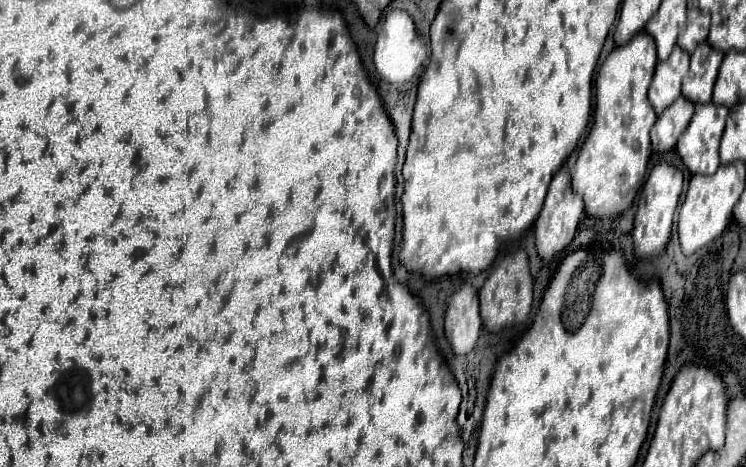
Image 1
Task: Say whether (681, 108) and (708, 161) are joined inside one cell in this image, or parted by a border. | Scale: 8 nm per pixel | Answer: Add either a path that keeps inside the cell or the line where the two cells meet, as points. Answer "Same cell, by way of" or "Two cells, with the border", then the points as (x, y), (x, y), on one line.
Two cells, with the border (675, 149), (679, 136), (681, 136), (681, 134), (687, 129), (687, 126), (689, 125), (691, 118), (693, 117), (696, 105)

